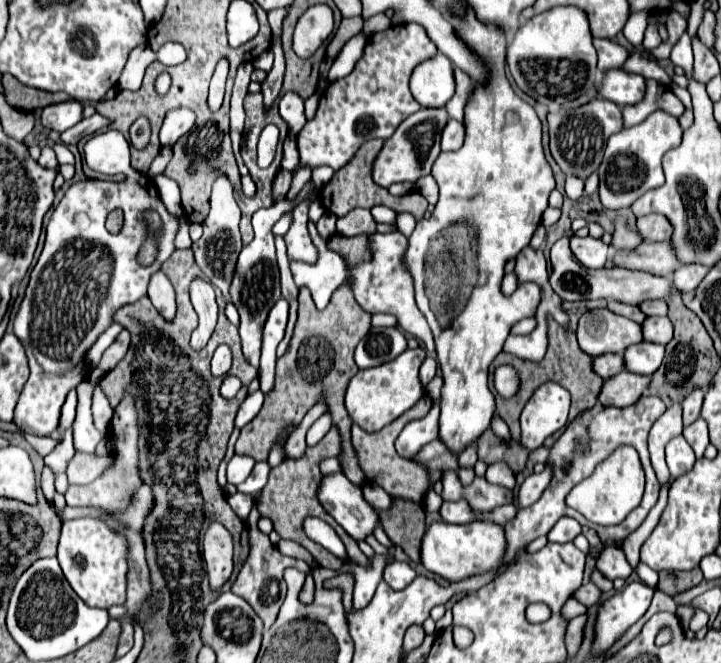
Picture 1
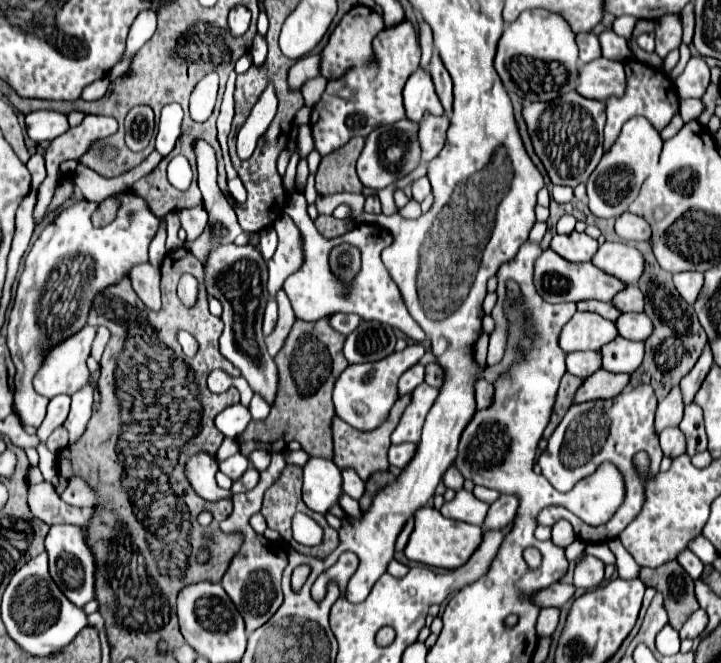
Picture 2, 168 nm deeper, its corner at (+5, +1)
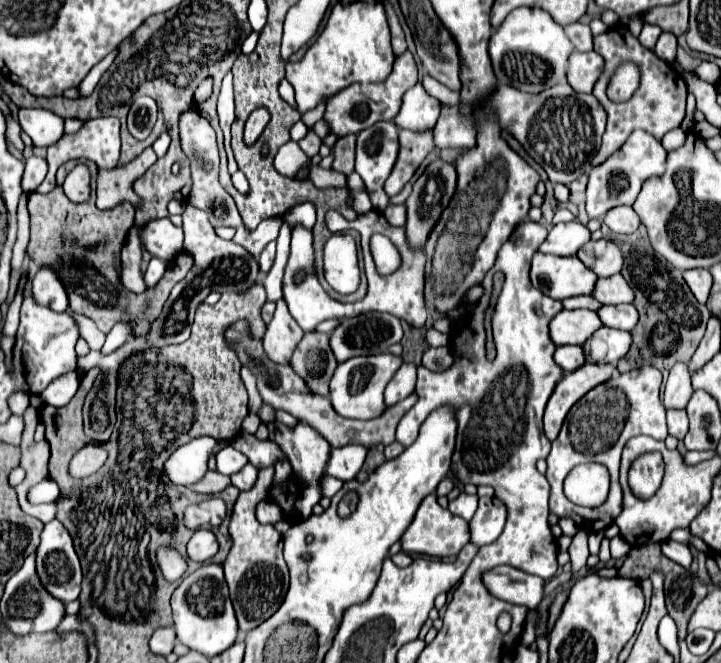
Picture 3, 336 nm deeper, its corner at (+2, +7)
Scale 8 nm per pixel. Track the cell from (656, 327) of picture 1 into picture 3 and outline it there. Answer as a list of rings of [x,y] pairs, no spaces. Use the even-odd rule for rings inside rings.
[[[617,304],[617,306],[603,306],[601,310],[597,310],[601,322],[609,328],[617,328],[617,330],[633,330],[637,326],[637,310],[633,308],[633,304]]]

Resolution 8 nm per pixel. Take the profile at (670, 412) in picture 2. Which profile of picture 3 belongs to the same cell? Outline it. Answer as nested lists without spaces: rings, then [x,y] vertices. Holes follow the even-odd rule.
[[[679,362],[669,372],[665,392],[663,392],[663,406],[683,410],[687,406],[691,394],[693,394],[693,388],[691,388],[691,376],[689,376],[687,364]]]

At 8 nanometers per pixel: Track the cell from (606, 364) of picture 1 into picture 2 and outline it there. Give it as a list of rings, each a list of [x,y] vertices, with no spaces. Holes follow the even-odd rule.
[[[570,352],[566,354],[566,372],[578,378],[588,378],[600,370],[600,354],[598,352]]]

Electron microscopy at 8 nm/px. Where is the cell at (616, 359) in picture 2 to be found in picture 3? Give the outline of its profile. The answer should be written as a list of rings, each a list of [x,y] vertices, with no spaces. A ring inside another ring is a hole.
[[[599,328],[585,344],[587,362],[597,364],[617,364],[629,352],[631,334],[613,328]]]

